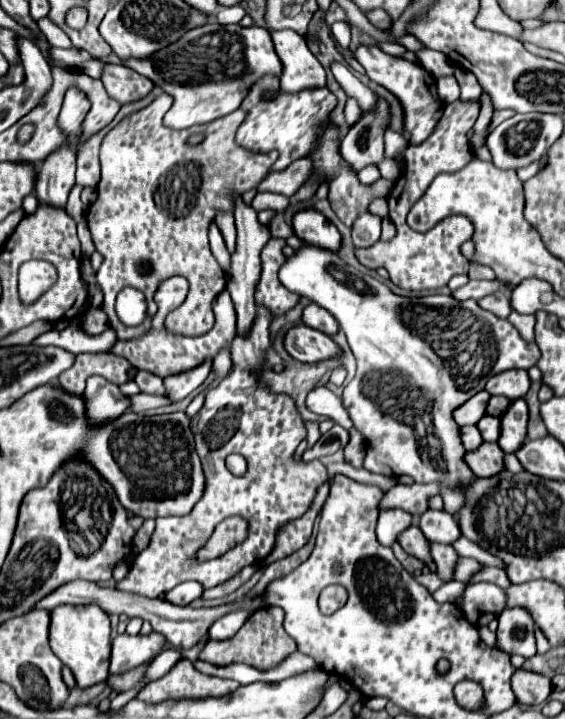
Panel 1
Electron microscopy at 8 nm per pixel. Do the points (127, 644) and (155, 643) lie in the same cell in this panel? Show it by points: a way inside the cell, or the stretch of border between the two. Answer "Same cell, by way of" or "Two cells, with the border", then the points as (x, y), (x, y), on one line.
Same cell, by way of (141, 648)

